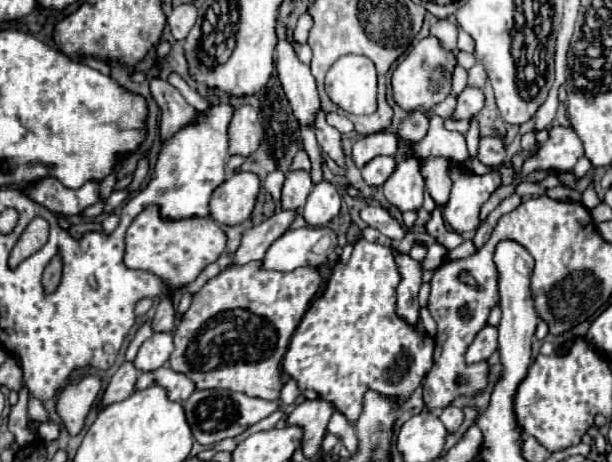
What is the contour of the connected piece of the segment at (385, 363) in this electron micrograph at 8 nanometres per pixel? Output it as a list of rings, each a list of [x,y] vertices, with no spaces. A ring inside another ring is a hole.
[[[360,239],[354,245],[350,261],[346,265],[336,265],[324,293],[312,301],[290,341],[288,353],[284,355],[284,373],[296,379],[300,389],[314,389],[320,399],[330,401],[352,423],[356,423],[362,413],[362,397],[368,389],[374,389],[386,397],[398,397],[398,403],[402,403],[412,395],[412,391],[422,383],[424,375],[432,367],[434,339],[406,325],[394,311],[394,291],[398,283],[400,271],[396,267],[392,249]]]

